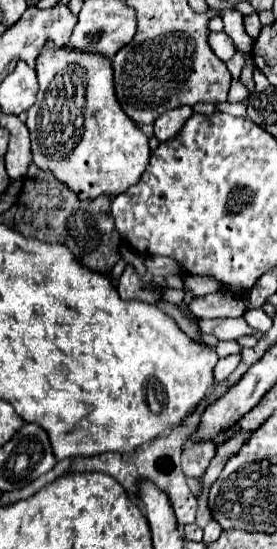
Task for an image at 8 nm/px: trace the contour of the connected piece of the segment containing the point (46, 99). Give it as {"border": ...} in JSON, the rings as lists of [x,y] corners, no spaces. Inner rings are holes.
{"border":[[[47,43],[41,57],[37,59],[37,77],[39,97],[35,105],[27,111],[33,165],[49,171],[57,181],[65,183],[79,199],[97,199],[99,195],[115,197],[137,185],[151,157],[149,139],[135,123],[131,123],[129,117],[123,115],[115,99],[111,61],[93,53],[53,49],[53,45]]]}

